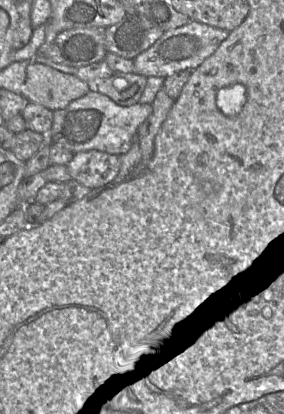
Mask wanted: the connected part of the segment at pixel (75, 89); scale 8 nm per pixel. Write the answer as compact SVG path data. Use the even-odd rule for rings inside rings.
M31 62L26 68L26 79L21 95L30 102L55 111L86 95L89 83L76 75L58 71L48 65Z

